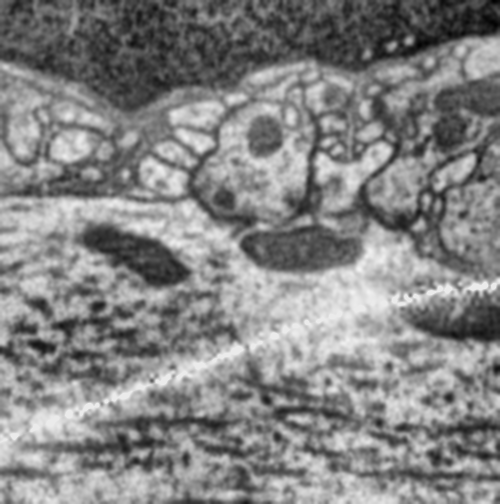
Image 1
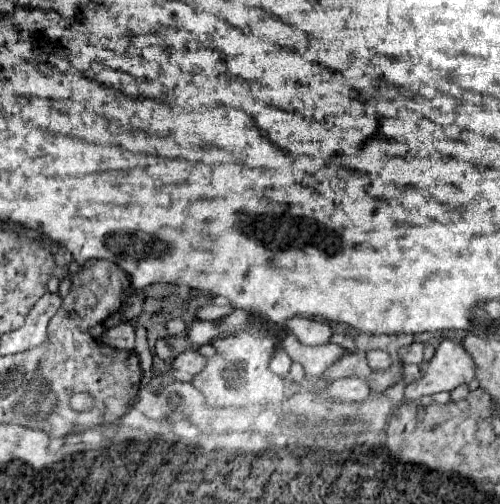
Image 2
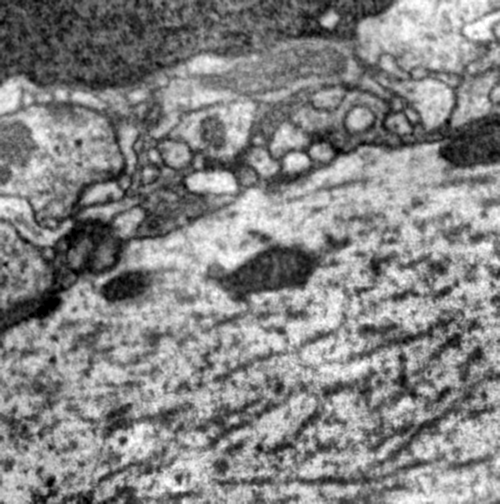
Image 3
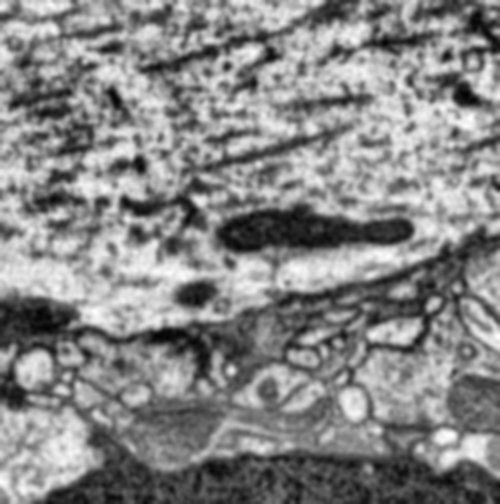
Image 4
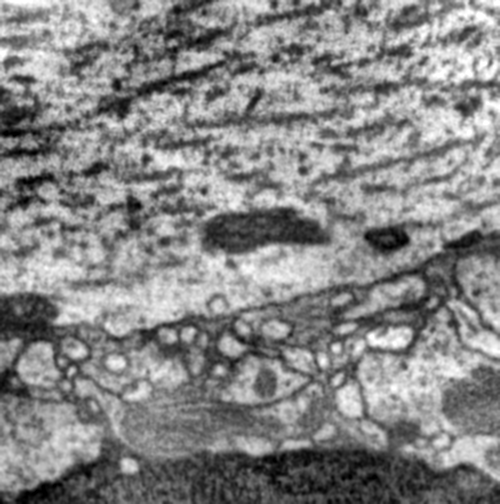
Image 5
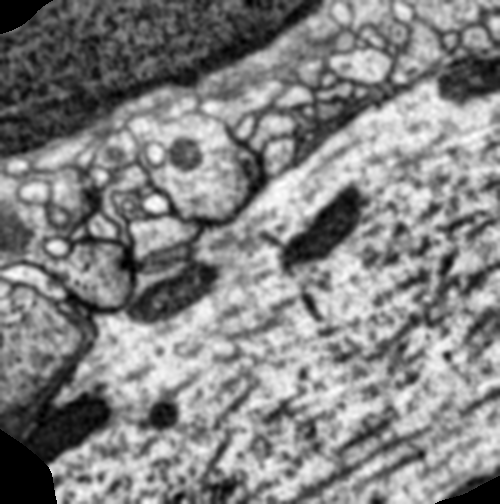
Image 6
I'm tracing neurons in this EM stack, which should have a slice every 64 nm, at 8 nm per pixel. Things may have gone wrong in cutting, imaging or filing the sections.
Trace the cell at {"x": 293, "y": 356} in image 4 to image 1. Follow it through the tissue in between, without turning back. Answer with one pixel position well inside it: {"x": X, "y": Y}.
{"x": 328, "y": 122}

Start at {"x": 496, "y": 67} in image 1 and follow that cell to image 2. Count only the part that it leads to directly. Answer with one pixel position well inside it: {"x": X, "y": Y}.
{"x": 0, "y": 444}

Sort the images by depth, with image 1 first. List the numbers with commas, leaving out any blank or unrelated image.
1, 6, 2, 3, 5, 4

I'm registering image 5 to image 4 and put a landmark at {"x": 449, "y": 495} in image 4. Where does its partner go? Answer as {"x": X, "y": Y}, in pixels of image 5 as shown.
{"x": 442, "y": 500}

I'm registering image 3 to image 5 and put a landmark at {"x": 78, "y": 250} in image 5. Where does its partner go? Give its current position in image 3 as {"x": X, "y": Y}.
{"x": 419, "y": 222}

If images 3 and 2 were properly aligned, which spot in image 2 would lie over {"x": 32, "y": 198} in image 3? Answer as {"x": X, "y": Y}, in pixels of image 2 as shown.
{"x": 45, "y": 345}

